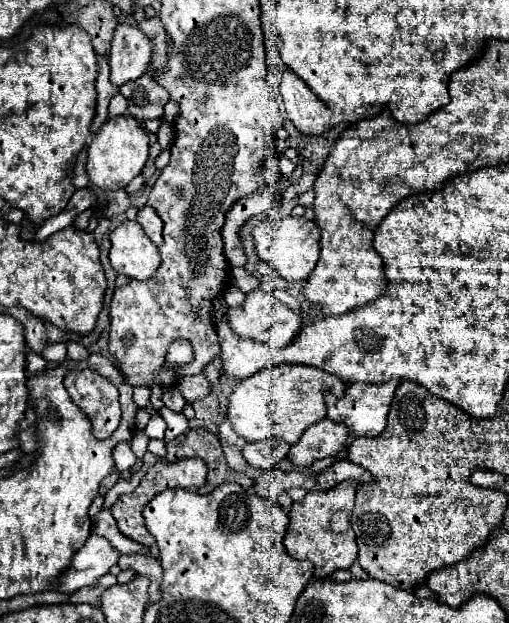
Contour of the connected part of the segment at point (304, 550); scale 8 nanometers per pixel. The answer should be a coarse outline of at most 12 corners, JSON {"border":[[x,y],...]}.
{"border":[[356,481],[292,503],[284,547],[316,579],[358,557]]}

